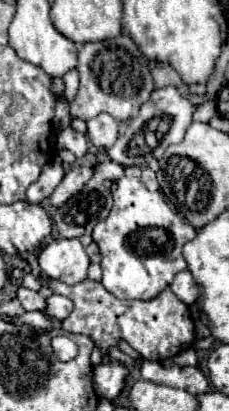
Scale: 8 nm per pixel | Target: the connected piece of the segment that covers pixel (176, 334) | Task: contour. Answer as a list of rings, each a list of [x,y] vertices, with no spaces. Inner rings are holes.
[[[42,276],[42,282],[56,294],[68,296],[74,302],[74,310],[66,320],[62,320],[62,328],[66,332],[78,332],[92,338],[94,344],[102,348],[104,356],[106,350],[114,346],[120,338],[126,340],[144,360],[154,362],[174,358],[176,354],[192,348],[194,344],[194,324],[190,318],[190,310],[184,302],[176,298],[176,294],[172,294],[170,288],[160,292],[156,298],[144,302],[144,300],[120,300],[110,290],[106,290],[102,282],[94,280],[82,280],[74,286],[68,286],[64,282]]]

